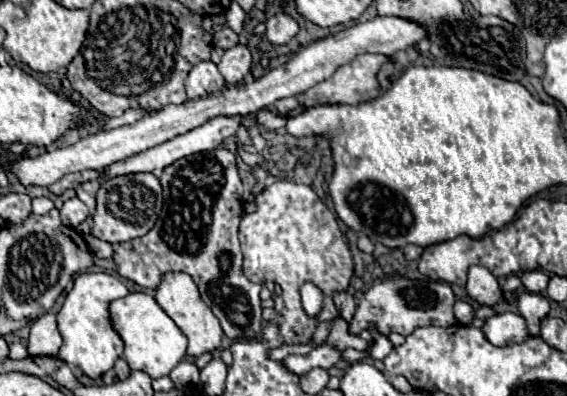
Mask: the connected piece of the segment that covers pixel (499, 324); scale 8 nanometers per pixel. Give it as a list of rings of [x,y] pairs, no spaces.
[[[512,311],[486,319],[486,325],[482,331],[486,333],[488,341],[494,345],[514,345],[530,337],[524,317]]]

